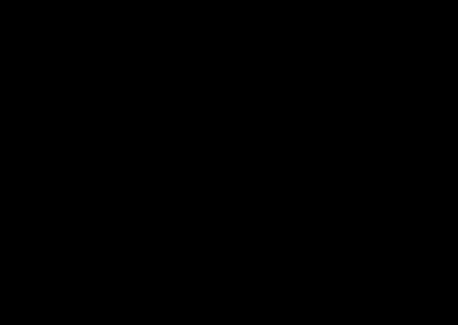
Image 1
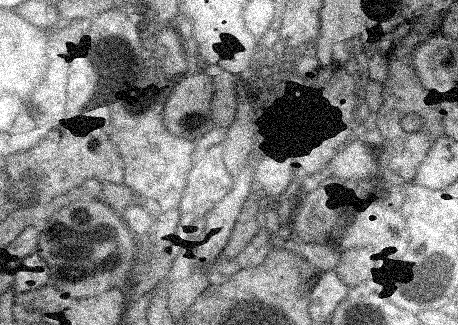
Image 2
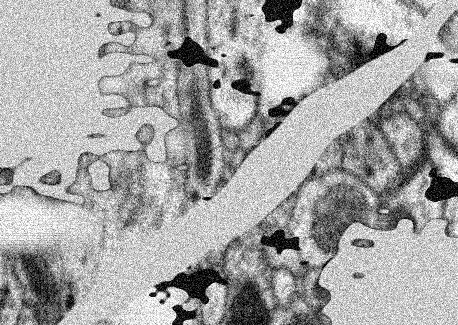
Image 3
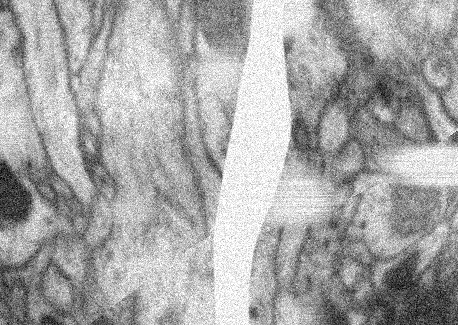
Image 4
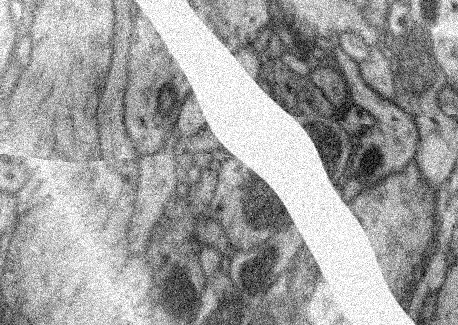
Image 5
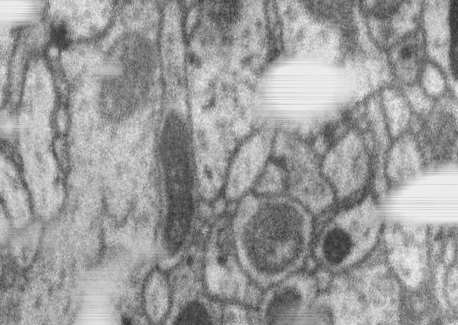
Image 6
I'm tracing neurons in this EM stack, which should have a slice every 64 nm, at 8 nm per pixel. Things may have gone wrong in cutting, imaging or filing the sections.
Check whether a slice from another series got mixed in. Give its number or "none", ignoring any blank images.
2

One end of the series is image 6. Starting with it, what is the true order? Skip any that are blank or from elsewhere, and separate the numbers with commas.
6, 3, 5, 4

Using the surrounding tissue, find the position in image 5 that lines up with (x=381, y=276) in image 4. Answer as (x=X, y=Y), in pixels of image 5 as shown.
(x=239, y=268)

